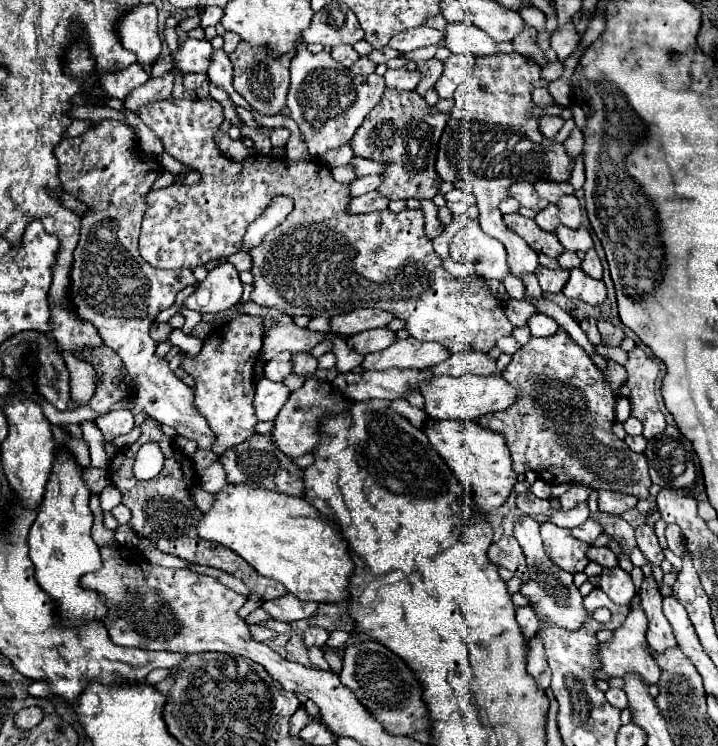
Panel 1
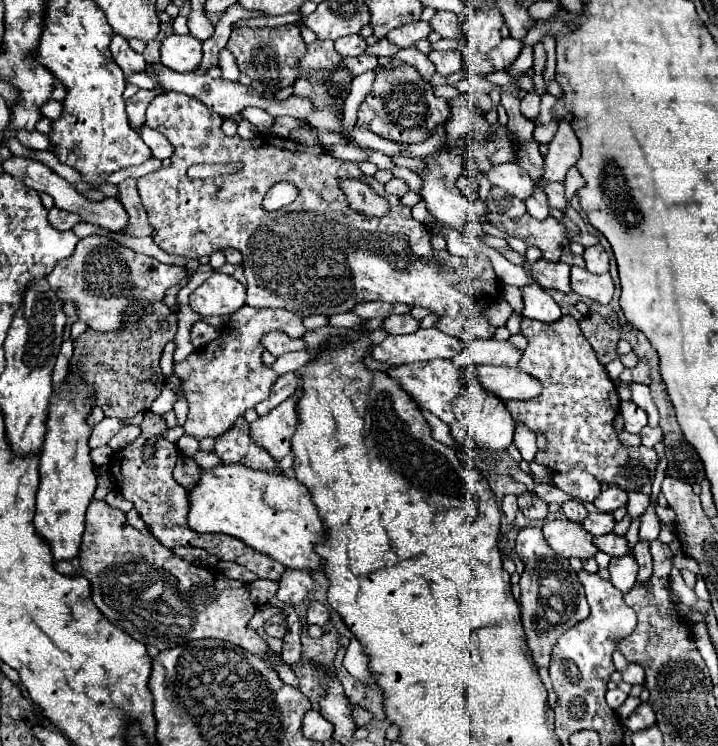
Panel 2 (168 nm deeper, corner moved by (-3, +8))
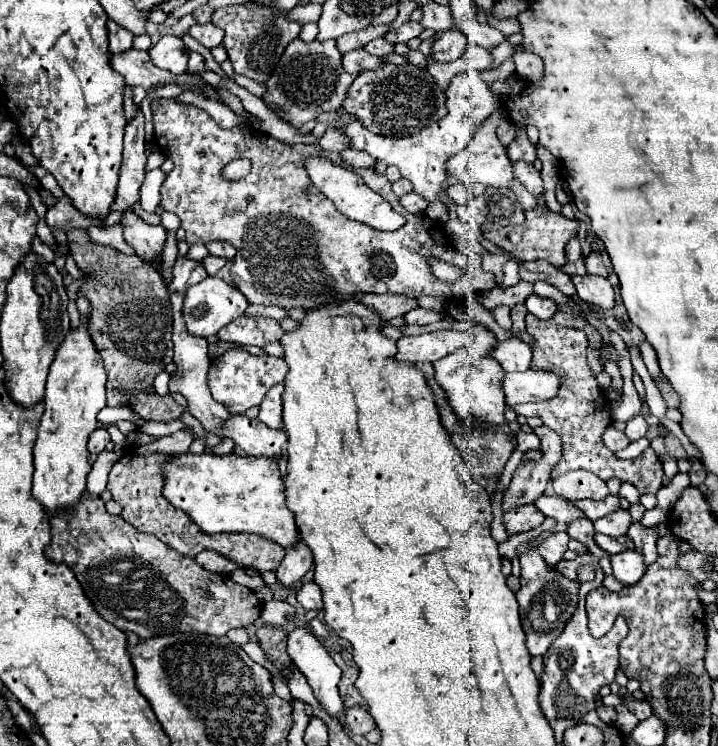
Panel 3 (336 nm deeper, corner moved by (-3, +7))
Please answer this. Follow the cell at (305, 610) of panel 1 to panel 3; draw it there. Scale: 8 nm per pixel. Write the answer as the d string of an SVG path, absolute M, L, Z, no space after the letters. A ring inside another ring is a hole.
M299 543L295 549L285 553L285 557L277 569L277 579L281 585L295 587L297 583L301 583L303 575L311 569L311 565L313 565L311 549L305 543Z

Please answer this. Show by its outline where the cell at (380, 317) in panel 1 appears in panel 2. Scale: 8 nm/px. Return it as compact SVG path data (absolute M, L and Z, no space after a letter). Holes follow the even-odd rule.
M363 302L353 308L353 312L365 320L369 318L387 318L391 314L405 314L411 312L407 304L387 304L387 302Z

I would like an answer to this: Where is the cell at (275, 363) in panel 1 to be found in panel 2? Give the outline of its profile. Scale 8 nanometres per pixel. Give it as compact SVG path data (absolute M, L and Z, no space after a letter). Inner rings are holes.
M267 332L267 336L263 336L263 348L269 350L273 356L281 356L293 350L303 350L305 342L303 338L291 338L285 332Z

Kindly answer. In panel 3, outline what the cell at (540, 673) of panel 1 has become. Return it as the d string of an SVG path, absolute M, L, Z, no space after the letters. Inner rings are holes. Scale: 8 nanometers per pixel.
M537 537L533 545L525 553L519 553L521 561L521 589L517 591L517 601L521 609L521 625L527 635L527 649L533 657L541 657L547 653L551 643L563 633L563 627L577 611L579 591L577 583L571 579L565 579L555 567L547 565L545 559L539 553L539 543L543 537Z

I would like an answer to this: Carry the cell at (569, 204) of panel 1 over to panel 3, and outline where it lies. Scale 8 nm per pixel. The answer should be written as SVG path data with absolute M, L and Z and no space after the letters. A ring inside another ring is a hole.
M517 161L513 163L513 169L515 169L515 177L529 189L531 195L535 197L543 195L543 179L541 179L541 173L533 165Z

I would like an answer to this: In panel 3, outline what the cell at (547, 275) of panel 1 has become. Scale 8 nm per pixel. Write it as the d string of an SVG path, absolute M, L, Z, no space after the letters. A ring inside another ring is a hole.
M531 261L531 263L521 263L519 265L519 275L523 281L535 283L535 281L547 281L549 285L557 287L561 293L573 297L575 287L571 285L571 277L563 273L559 267L547 263L547 261Z

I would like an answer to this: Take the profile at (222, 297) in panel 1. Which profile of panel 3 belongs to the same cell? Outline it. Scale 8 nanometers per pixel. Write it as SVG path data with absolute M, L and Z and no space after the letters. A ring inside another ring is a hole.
M205 277L201 283L197 283L195 287L187 291L185 303L183 303L183 319L185 319L189 333L197 337L209 337L209 335L215 335L227 323L241 317L247 307L249 307L247 297L237 287L227 285L219 277Z

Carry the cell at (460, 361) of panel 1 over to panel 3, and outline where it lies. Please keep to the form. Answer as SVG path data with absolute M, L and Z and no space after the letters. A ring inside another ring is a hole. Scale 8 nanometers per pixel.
M511 337L507 341L499 341L489 355L499 361L503 371L527 371L531 365L531 347L523 343L517 337Z

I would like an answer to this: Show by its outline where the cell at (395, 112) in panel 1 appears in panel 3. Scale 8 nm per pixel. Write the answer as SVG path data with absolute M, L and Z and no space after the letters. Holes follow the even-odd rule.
M385 63L379 69L363 71L353 81L343 109L359 115L363 125L371 133L385 137L409 137L423 131L427 125L437 123L445 117L445 93L439 89L437 81L423 69L415 65L391 65Z

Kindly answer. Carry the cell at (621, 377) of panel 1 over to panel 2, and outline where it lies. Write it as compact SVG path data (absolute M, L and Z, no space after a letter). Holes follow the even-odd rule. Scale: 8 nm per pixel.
M591 312L589 316L581 318L579 328L585 334L585 338L589 340L589 344L593 346L593 350L603 366L617 358L615 348L619 342L619 334L599 314Z

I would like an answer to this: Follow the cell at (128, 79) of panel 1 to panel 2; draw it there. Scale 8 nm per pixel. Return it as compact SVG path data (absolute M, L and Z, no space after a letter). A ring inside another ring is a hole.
M113 36L109 48L111 48L113 60L121 66L121 70L123 70L125 76L129 76L129 74L133 74L133 72L141 72L141 70L147 66L145 58L143 58L141 54L133 52L133 50L129 48L127 40L123 40L123 36Z

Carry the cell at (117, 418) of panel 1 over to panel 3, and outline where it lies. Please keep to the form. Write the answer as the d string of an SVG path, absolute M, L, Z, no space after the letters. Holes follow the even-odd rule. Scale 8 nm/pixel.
M95 429L89 437L89 453L101 453L105 449L105 445L111 441L107 429Z

